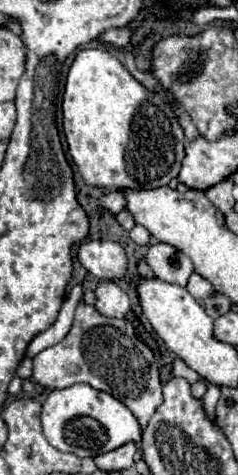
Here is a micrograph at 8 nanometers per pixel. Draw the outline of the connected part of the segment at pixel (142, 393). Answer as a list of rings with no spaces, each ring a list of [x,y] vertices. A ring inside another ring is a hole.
[[[85,301],[77,305],[75,321],[67,337],[33,357],[31,379],[47,389],[61,389],[75,383],[87,383],[93,389],[105,391],[121,403],[125,403],[137,417],[141,427],[147,425],[155,409],[163,403],[159,363],[151,349],[137,339],[133,325],[127,319],[109,319]]]

